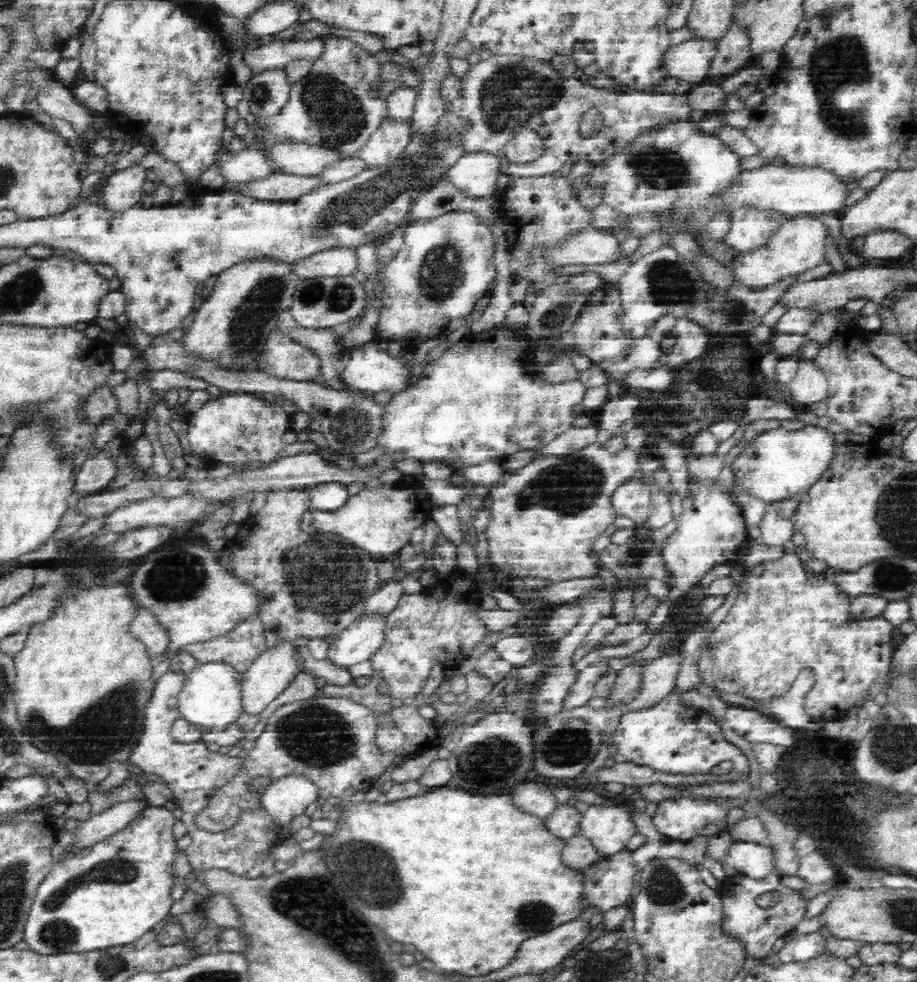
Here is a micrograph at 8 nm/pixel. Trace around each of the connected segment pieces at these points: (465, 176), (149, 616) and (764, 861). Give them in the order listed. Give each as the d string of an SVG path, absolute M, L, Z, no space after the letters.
M467 152L446 174L446 180L470 196L489 198L497 192L501 161L494 152Z
M147 609L140 610L138 618L134 620L134 635L144 641L150 657L156 660L162 659L166 650L172 646L170 631Z
M734 842L728 851L725 863L736 868L738 874L759 883L777 874L774 853L770 847L762 843Z

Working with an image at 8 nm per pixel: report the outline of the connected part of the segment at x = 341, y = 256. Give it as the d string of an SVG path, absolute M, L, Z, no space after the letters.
M334 246L298 262L296 273L310 276L344 276L360 270L359 246Z

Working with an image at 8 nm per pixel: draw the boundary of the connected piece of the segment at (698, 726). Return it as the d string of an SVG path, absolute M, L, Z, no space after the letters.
M698 685L676 686L650 706L632 708L622 713L614 730L616 753L622 755L625 761L669 773L709 773L722 762L730 762L735 770L747 769L744 752L726 740L722 727L716 723L716 717L704 709L686 706L682 702L682 694L698 690Z

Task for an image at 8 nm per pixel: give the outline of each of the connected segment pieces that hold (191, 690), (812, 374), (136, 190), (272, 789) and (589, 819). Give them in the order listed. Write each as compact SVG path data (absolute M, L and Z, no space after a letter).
M223 661L202 662L188 673L177 703L182 717L207 730L224 729L245 710L241 694L243 674Z
M800 361L789 384L796 402L814 404L824 401L828 396L828 379L812 364L812 361Z
M132 164L122 170L114 170L102 180L102 190L108 208L130 208L141 200L142 186L147 181L148 167Z
M288 772L274 780L268 780L260 791L261 803L274 816L277 816L282 831L289 832L291 819L300 815L318 796L318 785L301 772Z
M590 805L583 812L580 835L590 842L590 845L596 850L596 860L601 861L612 858L625 850L629 838L635 833L634 827L625 809L619 806Z

